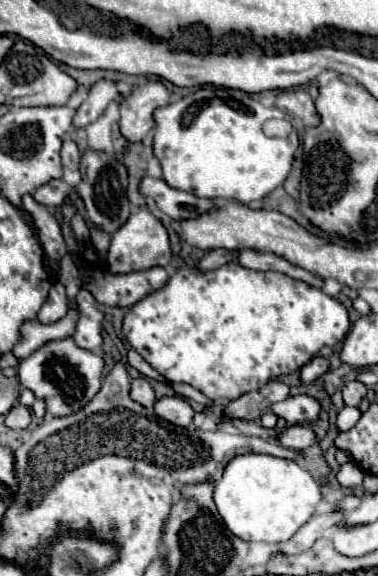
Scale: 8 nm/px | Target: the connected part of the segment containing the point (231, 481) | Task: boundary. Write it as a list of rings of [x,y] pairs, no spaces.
[[[268,454],[236,456],[214,488],[214,502],[226,528],[244,542],[278,544],[290,540],[316,512],[320,484],[294,460]]]

